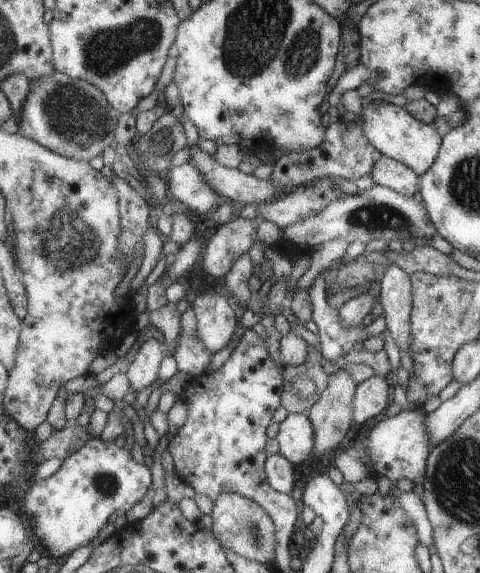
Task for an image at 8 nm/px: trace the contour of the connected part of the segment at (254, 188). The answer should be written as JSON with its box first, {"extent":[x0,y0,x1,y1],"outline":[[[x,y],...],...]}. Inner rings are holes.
{"extent":[184,142,277,206],"outline":[[[198,142],[184,147],[189,153],[187,162],[197,168],[207,186],[217,193],[217,196],[228,199],[241,206],[245,204],[265,203],[271,198],[277,199],[277,188],[267,180],[259,180],[253,175],[243,174],[239,169],[221,166],[207,152],[201,150]]]}

